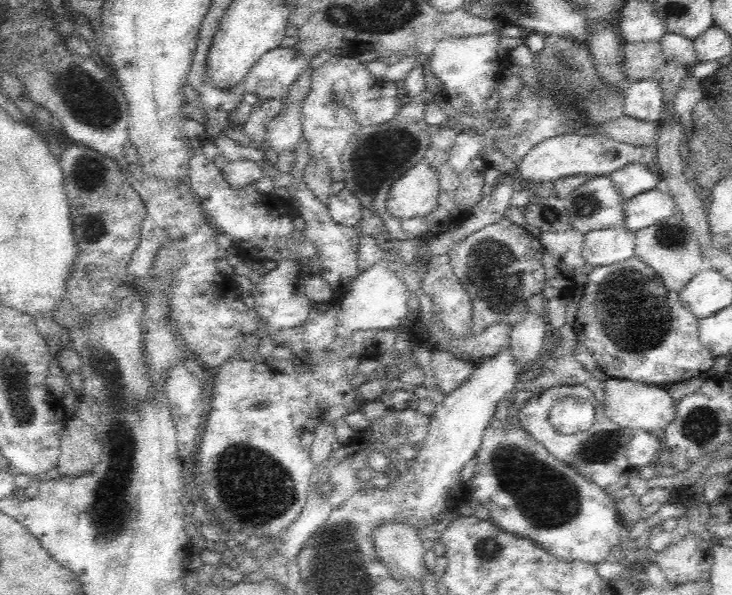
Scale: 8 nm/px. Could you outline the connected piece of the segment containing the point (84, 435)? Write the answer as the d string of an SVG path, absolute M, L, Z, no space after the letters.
M70 412L60 436L57 468L60 475L79 476L98 464L101 440L94 427Z

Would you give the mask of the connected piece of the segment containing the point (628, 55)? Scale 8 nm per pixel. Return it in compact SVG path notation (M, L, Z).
M660 42L622 43L621 53L623 70L631 83L652 79L657 70L663 69L666 61Z

